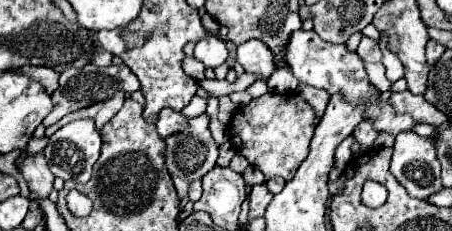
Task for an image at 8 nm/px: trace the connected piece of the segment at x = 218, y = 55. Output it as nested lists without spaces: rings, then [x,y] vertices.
[[[205,37],[195,43],[195,57],[205,67],[219,67],[227,59],[227,47],[225,41],[217,37]]]

